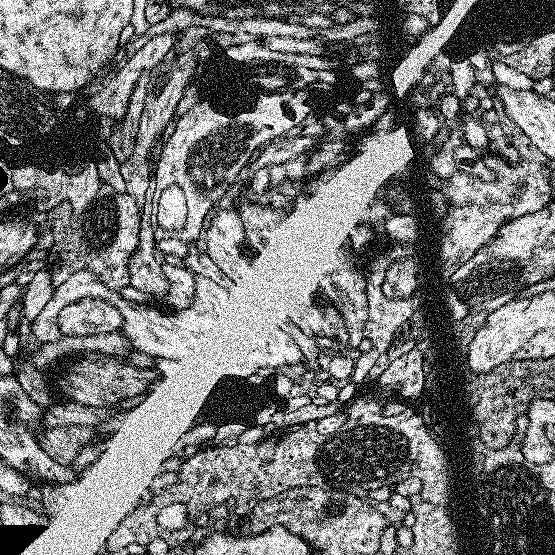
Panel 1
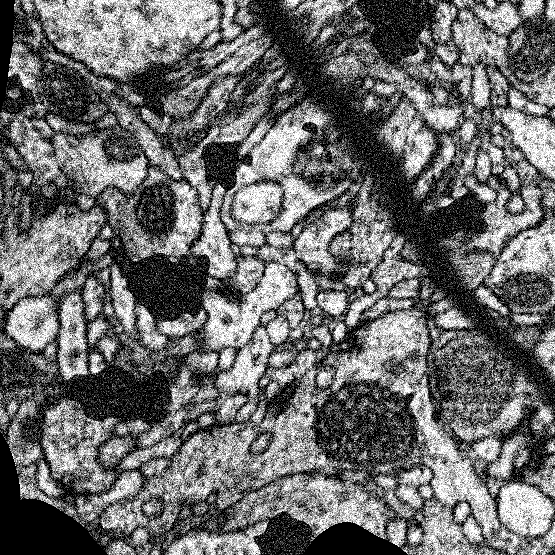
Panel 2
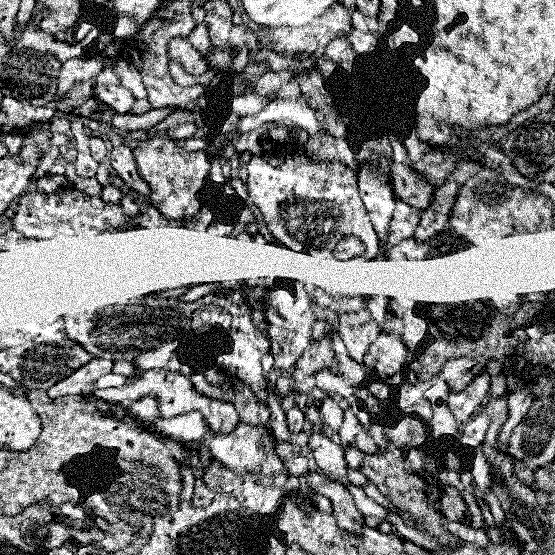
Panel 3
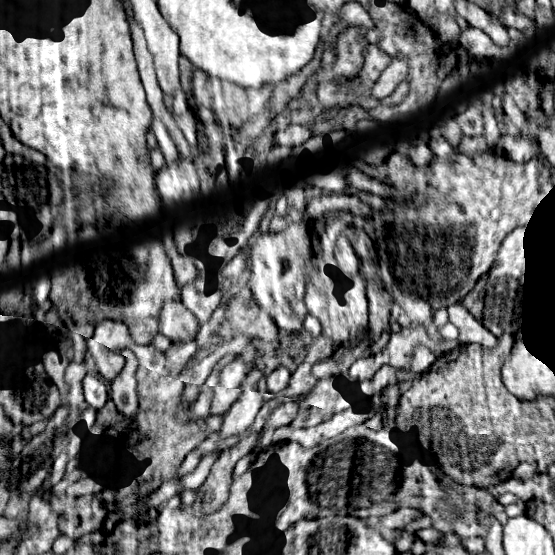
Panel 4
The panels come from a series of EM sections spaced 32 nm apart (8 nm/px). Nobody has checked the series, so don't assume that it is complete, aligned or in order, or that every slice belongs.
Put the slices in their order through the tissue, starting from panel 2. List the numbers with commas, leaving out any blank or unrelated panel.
2, 1, 3, 4

